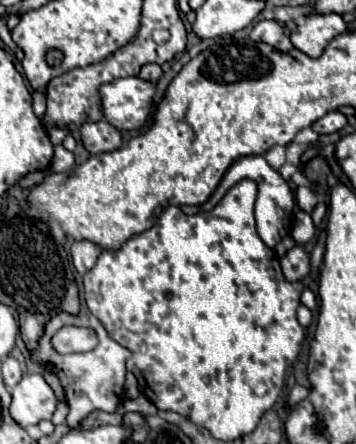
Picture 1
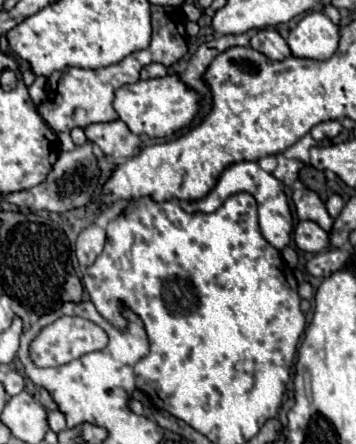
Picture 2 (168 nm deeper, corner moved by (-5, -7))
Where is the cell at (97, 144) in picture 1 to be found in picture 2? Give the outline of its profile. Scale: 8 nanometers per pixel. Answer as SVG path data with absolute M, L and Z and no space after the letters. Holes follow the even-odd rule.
M114 120L108 124L90 124L84 132L86 138L92 140L112 160L130 158L138 152L140 146L140 138L134 136L122 120Z

